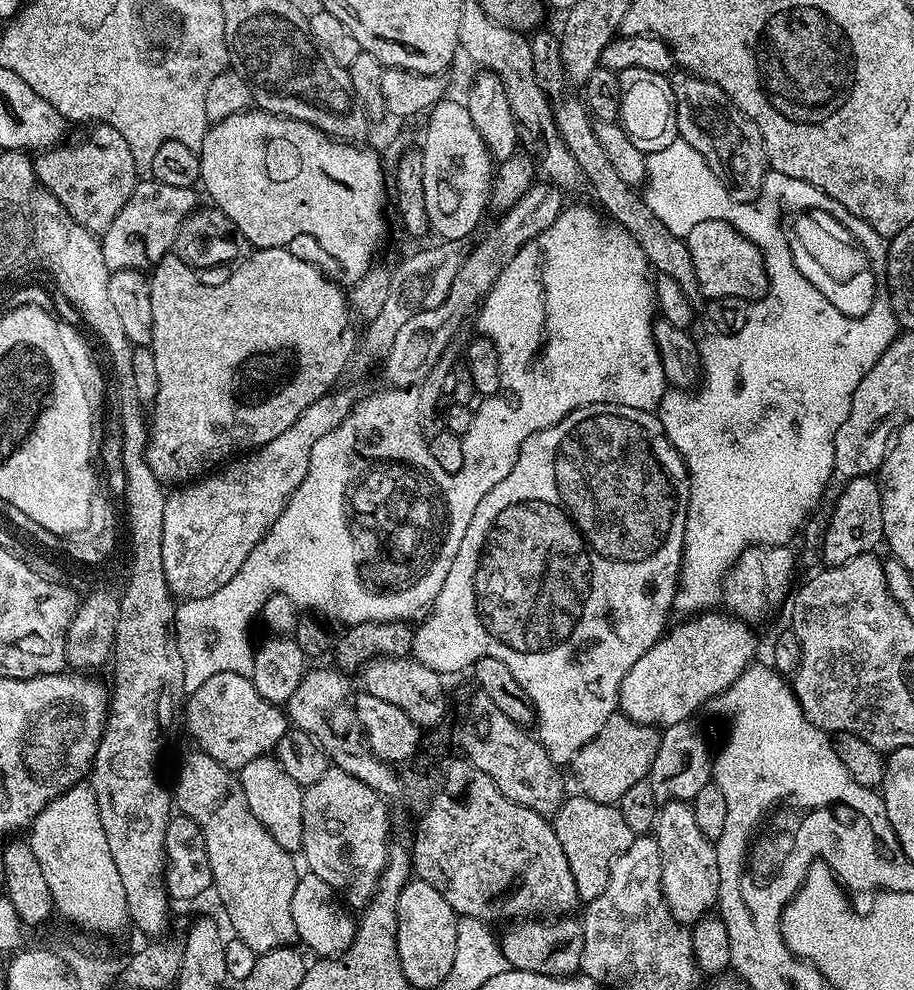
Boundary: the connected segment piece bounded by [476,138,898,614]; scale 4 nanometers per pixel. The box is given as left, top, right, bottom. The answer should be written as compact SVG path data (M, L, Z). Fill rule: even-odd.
M679 138L674 142L670 142L670 146L665 146L663 150L654 150L647 153L644 178L646 189L648 188L642 194L644 201L650 206L650 210L654 210L654 214L658 214L658 218L664 222L666 230L670 230L670 234L686 238L690 234L690 230L694 226L698 226L698 222L721 220L727 224L734 225L737 232L740 232L750 242L754 242L765 255L764 269L768 272L768 293L749 307L746 326L742 326L742 330L738 330L729 336L708 334L704 341L702 339L699 341L700 367L703 376L702 385L704 384L704 389L700 392L700 400L676 400L677 393L672 390L668 390L668 393L664 396L664 388L666 389L664 367L660 361L658 346L654 342L654 334L652 333L654 323L654 288L650 283L650 276L648 280L648 272L650 273L648 259L642 254L638 242L634 242L634 238L630 238L630 234L625 228L613 226L611 223L608 223L609 225L603 224L600 221L601 213L595 207L592 207L593 209L565 207L559 218L554 222L554 226L542 230L542 234L538 234L533 240L526 242L526 246L522 246L522 250L518 250L518 254L514 254L514 259L520 260L520 264L516 264L516 268L520 268L520 276L524 276L524 284L528 284L528 288L524 288L524 292L532 292L532 300L524 300L524 304L532 304L532 320L524 320L524 328L532 328L532 336L536 336L536 348L528 348L528 336L524 336L524 328L512 328L512 324L516 324L516 292L512 292L512 280L504 280L504 288L500 288L500 284L494 282L492 291L484 297L479 305L476 314L479 328L477 331L481 335L488 337L495 344L496 353L500 359L500 380L508 380L508 384L516 384L516 376L520 376L520 372L524 372L524 360L528 360L528 352L532 352L532 372L536 372L536 388L540 388L540 392L544 392L544 400L572 400L572 412L582 406L590 406L591 404L634 406L634 410L646 410L647 412L656 412L658 409L664 433L668 436L669 442L676 447L678 454L684 460L684 465L688 468L688 513L686 514L686 534L684 535L684 564L680 567L680 587L676 590L674 608L677 613L684 612L680 614L699 614L705 610L715 609L721 603L724 590L724 575L733 568L736 564L736 559L747 548L766 544L783 544L788 546L793 543L791 540L795 538L796 531L803 526L804 519L808 516L808 511L823 498L824 487L827 486L828 479L833 479L836 470L834 466L834 434L838 434L838 426L842 426L842 422L846 422L846 414L850 414L852 395L854 390L858 390L858 382L862 382L860 377L860 342L868 342L868 340L860 340L860 338L866 338L866 334L870 334L870 336L874 336L872 340L876 340L876 334L886 332L886 330L874 330L876 324L872 324L870 330L862 330L860 322L880 322L880 318L890 318L890 326L898 325L890 306L887 282L874 282L872 302L866 304L866 296L860 296L860 320L852 322L852 326L850 326L820 296L818 284L810 276L798 274L792 268L792 262L796 260L796 254L792 252L794 251L794 246L788 246L789 233L786 234L780 229L780 208L785 208L790 214L800 214L800 206L818 206L818 204L822 204L822 209L828 208L828 210L836 212L838 217L842 216L846 220L846 226L850 224L852 230L856 232L856 236L860 238L862 218L850 214L850 210L846 210L838 202L834 202L834 198L822 194L822 190L818 190L806 182L798 182L798 178L786 178L786 174L769 171L764 177L762 185L764 193L761 194L760 201L756 205L739 204L728 193L731 192L729 185L716 176L714 170L710 170L706 158L702 158L702 154L698 154L698 150L694 150L694 146L690 146L685 140Z

